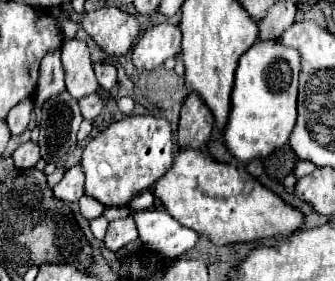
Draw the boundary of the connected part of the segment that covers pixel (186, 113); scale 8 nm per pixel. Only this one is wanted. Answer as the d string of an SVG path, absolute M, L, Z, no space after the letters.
M190 92L184 100L178 124L178 146L180 148L202 148L212 134L214 118L210 108L198 98L198 94Z

